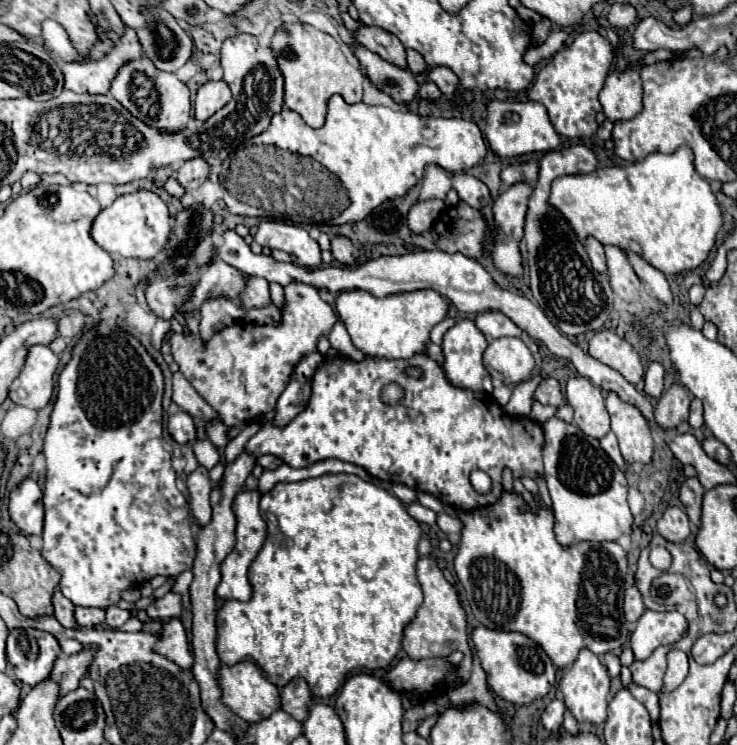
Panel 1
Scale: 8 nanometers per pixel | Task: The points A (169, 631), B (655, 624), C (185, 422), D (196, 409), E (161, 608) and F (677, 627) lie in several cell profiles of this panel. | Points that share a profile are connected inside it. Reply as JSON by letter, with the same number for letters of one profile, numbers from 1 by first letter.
{"A":1,"B":2,"C":3,"D":4,"E":5,"F":2}

